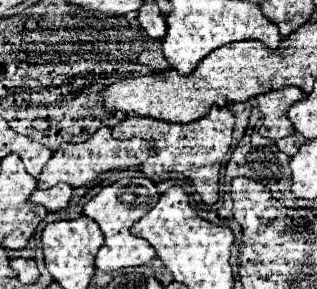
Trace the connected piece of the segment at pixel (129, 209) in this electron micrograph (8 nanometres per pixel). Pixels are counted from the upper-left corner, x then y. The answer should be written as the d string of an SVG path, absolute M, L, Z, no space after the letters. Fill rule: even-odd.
M121 178L111 186L101 188L101 192L83 206L85 216L93 218L105 234L105 244L101 246L95 258L95 264L99 270L113 272L119 268L143 266L143 264L149 264L151 258L155 258L155 248L143 238L137 238L131 234L131 226L139 218L143 218L143 214L147 214L147 210L155 206L155 202L159 202L159 192L149 178Z

